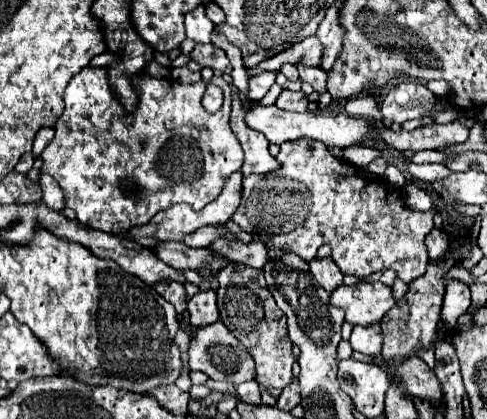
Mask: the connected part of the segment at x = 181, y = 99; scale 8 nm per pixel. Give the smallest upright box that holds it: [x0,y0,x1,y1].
[41,67,243,235]

